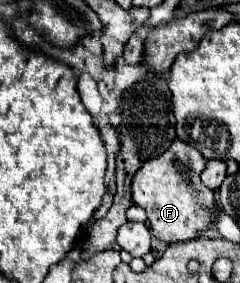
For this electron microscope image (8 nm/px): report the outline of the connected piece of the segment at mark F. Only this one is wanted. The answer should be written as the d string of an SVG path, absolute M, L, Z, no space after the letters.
M174 141L168 151L146 161L136 171L132 179L132 203L146 211L146 223L158 241L192 241L216 223L216 213L220 213L216 195L200 181L204 165L206 161L196 149L182 141Z

